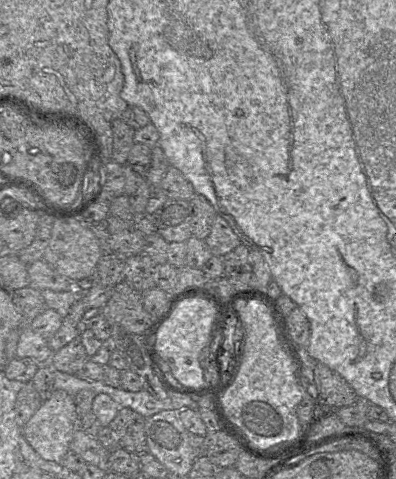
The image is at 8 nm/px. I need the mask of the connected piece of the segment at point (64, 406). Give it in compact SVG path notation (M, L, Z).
M52 390L44 396L41 405L22 427L22 432L29 445L44 460L61 463L70 450L70 443L77 428L79 428L79 416L76 412L74 396L64 390Z

